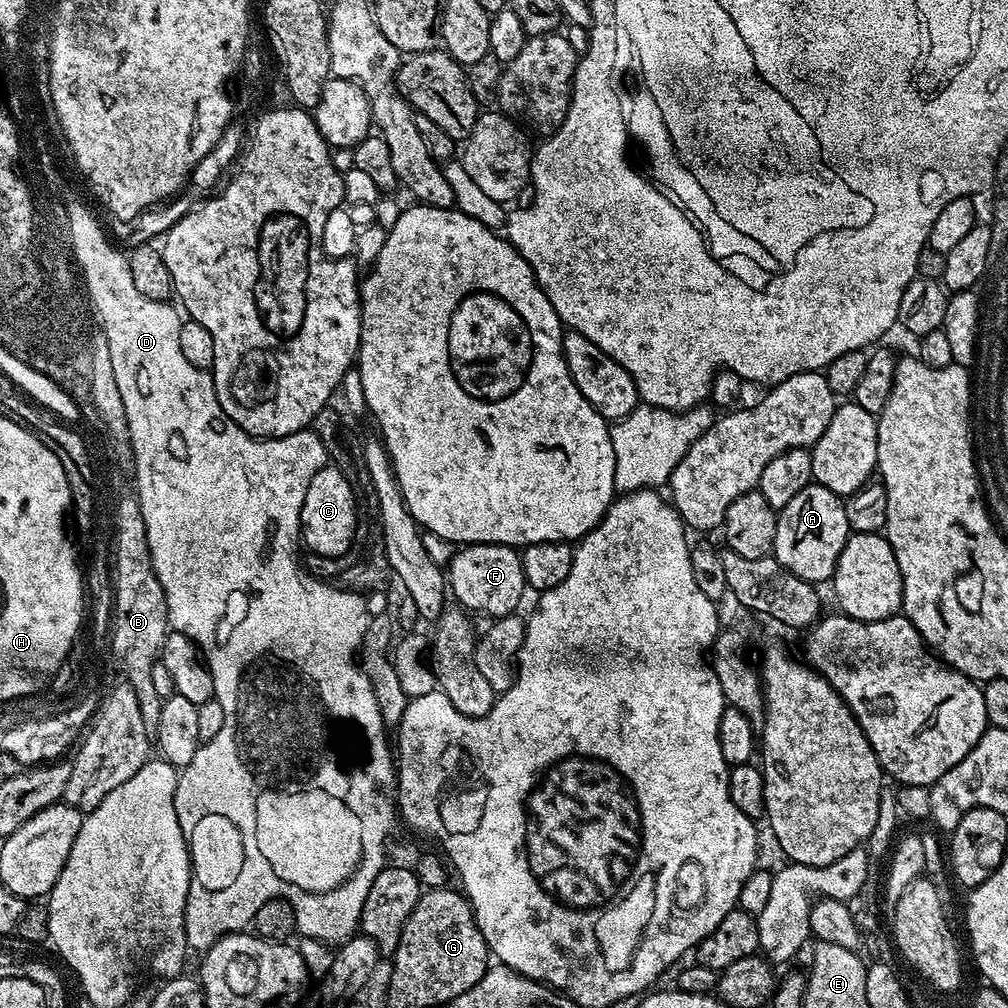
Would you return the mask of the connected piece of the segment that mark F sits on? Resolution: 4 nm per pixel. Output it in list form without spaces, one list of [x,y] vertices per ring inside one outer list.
[[[466,544],[455,549],[452,561],[446,564],[446,584],[459,607],[469,613],[485,612],[488,618],[499,618],[501,616],[511,616],[517,611],[520,599],[526,593],[524,582],[524,571],[520,561],[520,552],[515,547],[507,544]]]

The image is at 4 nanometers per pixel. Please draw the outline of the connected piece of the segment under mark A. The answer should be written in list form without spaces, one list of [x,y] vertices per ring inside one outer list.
[[[813,482],[802,490],[798,490],[798,494],[794,494],[794,498],[790,498],[790,502],[786,502],[786,506],[779,509],[772,555],[778,562],[782,562],[782,566],[786,566],[786,570],[790,570],[798,578],[820,586],[823,585],[823,580],[824,583],[831,581],[832,575],[836,572],[838,558],[842,554],[842,546],[846,546],[849,535],[850,529],[846,522],[844,500],[830,490],[826,490],[826,486]]]

